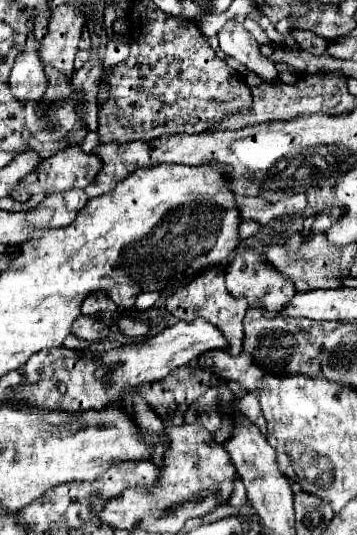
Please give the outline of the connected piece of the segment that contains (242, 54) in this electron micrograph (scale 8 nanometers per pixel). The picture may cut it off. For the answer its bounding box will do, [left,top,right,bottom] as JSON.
[219,21,279,85]

